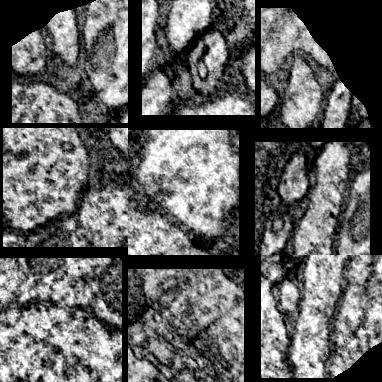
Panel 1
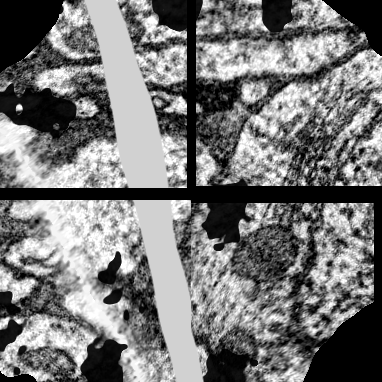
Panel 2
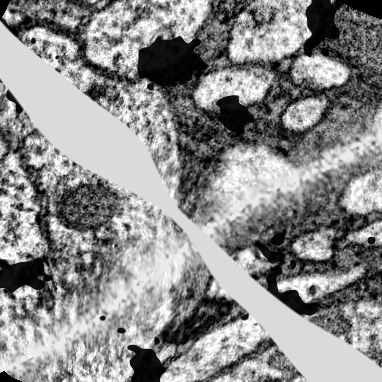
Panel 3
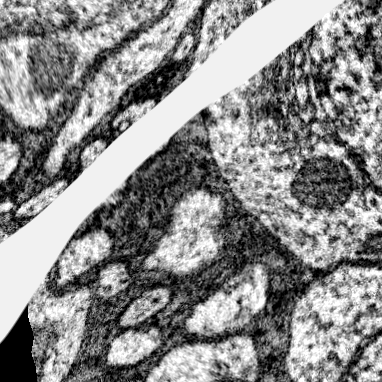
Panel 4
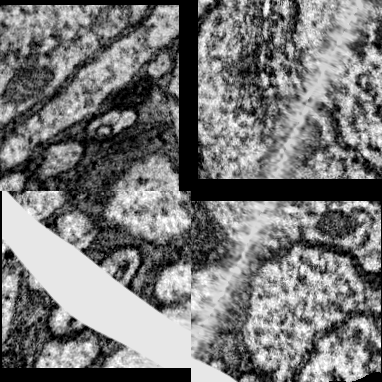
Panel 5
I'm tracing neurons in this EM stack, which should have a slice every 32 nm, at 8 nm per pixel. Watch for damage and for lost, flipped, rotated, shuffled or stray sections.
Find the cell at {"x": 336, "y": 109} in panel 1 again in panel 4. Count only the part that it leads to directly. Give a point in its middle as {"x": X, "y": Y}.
{"x": 36, "y": 205}

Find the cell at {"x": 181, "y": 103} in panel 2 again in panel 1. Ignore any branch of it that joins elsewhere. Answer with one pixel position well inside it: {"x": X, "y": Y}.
{"x": 272, "y": 243}

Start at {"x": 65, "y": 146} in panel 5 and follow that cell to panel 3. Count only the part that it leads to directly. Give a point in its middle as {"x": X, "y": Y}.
{"x": 315, "y": 246}

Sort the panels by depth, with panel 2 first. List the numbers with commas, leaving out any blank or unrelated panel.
2, 1, 5, 4, 3

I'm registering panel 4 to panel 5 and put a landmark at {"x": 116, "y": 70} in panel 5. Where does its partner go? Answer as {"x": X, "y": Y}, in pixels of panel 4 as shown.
{"x": 140, "y": 62}

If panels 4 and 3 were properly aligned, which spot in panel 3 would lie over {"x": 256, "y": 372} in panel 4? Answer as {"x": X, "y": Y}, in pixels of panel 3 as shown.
{"x": 239, "y": 21}

